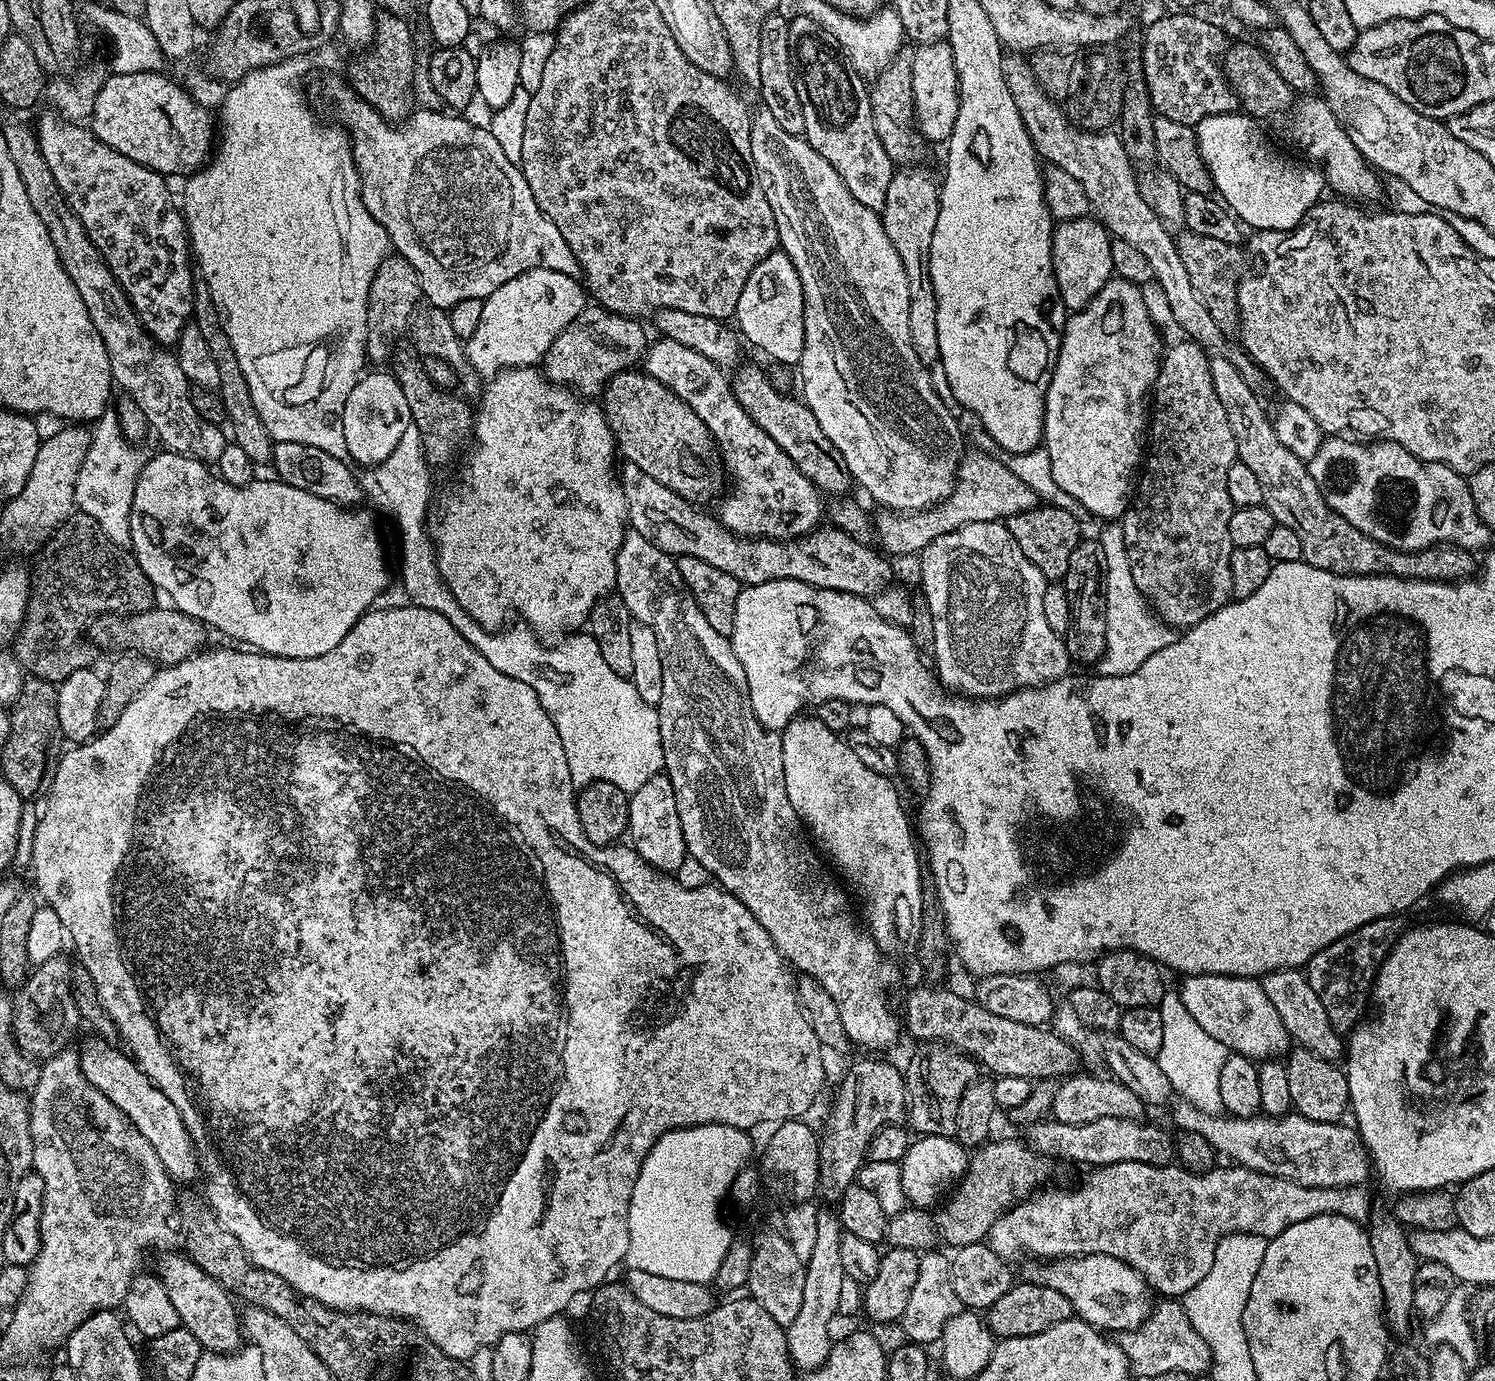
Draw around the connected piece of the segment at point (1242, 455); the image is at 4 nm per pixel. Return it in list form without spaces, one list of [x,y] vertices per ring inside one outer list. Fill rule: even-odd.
[[[1224,354],[1208,357],[1210,378],[1214,382],[1214,394],[1218,394],[1222,410],[1226,410],[1230,430],[1234,430],[1237,461],[1246,465],[1258,478],[1262,486],[1263,505],[1276,522],[1298,534],[1305,564],[1339,576],[1397,576],[1403,580],[1445,582],[1455,582],[1477,571],[1478,560],[1472,557],[1475,555],[1469,549],[1457,548],[1455,544],[1435,544],[1433,548],[1417,552],[1399,552],[1362,534],[1358,526],[1350,526],[1342,514],[1330,510],[1326,498],[1322,498],[1320,487],[1308,472],[1307,463],[1278,442],[1269,413],[1264,413],[1255,390],[1244,377],[1245,373],[1231,359],[1220,355]]]

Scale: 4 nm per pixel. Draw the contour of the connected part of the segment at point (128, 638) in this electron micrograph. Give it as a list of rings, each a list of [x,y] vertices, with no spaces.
[[[154,606],[150,610],[135,614],[101,616],[91,625],[90,632],[96,635],[97,642],[104,648],[113,644],[118,648],[116,650],[131,650],[153,662],[165,659],[164,661],[167,661],[168,664],[177,664],[195,656],[209,643],[207,640],[210,635],[209,629],[198,618],[187,616],[184,612],[171,606],[165,606],[165,608]]]

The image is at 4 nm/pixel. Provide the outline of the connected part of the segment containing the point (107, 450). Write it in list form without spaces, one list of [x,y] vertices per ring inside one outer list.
[[[108,414],[101,416],[91,429],[88,453],[76,479],[75,507],[83,515],[94,518],[94,522],[98,522],[102,534],[106,534],[110,542],[128,546],[132,543],[130,506],[134,500],[134,486],[144,468],[146,456],[126,439],[120,429],[119,419],[112,417],[111,420],[110,417]]]

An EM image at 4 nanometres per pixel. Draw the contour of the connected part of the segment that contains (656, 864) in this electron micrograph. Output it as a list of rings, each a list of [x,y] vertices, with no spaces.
[[[659,774],[650,778],[648,782],[638,787],[636,792],[631,793],[628,797],[629,820],[626,831],[627,839],[630,846],[638,855],[644,859],[645,865],[654,868],[658,872],[665,874],[676,874],[676,871],[683,866],[684,860],[688,856],[688,847],[682,834],[682,822],[676,809],[676,791],[672,785],[672,780],[667,774]]]

